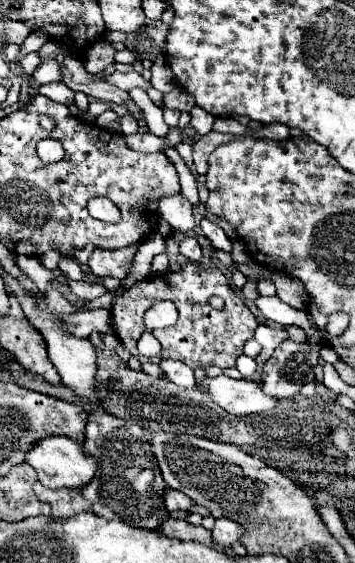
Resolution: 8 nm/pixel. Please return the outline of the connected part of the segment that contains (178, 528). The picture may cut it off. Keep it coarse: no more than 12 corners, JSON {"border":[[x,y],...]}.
{"border":[[168,519],[160,531],[178,541],[214,547],[212,533],[202,525]]}

